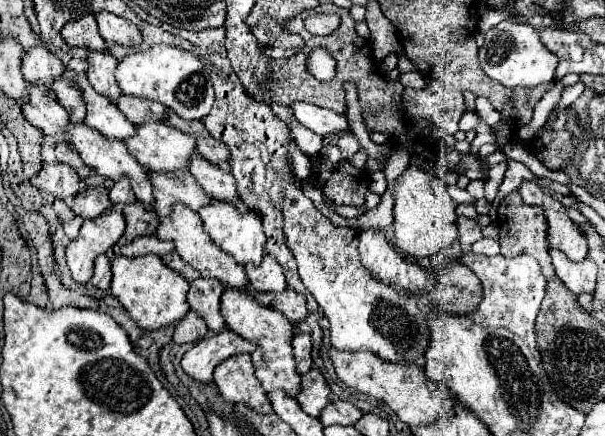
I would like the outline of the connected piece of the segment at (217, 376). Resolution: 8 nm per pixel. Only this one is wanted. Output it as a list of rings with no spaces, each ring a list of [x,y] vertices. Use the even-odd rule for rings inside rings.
[[[234,354],[218,364],[214,370],[214,382],[228,402],[246,402],[254,410],[270,412],[270,400],[260,380],[254,376],[250,354]]]

